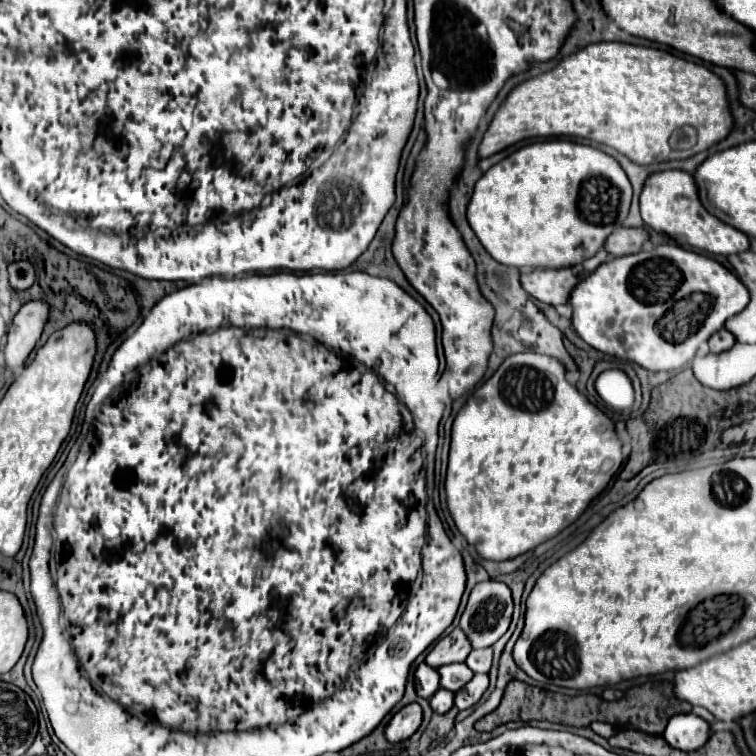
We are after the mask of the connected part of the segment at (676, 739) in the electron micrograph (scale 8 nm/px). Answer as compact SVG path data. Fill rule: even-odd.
M694 713L674 715L668 721L662 737L680 751L694 751L706 745L706 739L710 737L710 723Z

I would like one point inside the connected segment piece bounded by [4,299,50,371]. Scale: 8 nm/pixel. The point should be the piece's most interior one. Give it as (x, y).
(27, 326)

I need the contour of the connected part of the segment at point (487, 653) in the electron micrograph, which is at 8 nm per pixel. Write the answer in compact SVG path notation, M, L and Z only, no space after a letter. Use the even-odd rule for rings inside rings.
M492 647L486 649L478 649L472 651L466 659L466 665L474 671L474 673L488 673L492 667Z

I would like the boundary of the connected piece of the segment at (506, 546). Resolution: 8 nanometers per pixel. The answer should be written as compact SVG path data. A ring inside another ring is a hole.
M518 353L510 355L500 369L480 387L474 391L474 395L468 399L468 403L460 409L460 413L454 419L452 425L452 443L450 443L450 461L448 461L448 475L446 475L446 495L448 495L448 509L456 521L456 527L460 533L468 539L470 545L476 547L476 551L484 559L492 561L506 561L514 559L540 543L556 537L562 529L566 529L570 523L574 523L584 509L591 502L602 495L614 477L614 473L620 469L624 457L622 457L622 443L616 435L614 421L608 419L596 405L592 405L574 385L570 385L564 377L564 365L552 357L540 355L540 353Z

